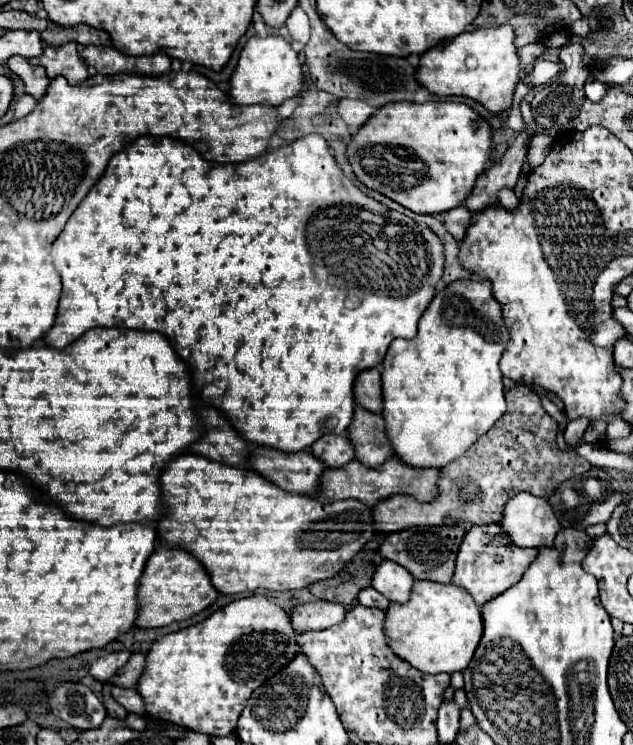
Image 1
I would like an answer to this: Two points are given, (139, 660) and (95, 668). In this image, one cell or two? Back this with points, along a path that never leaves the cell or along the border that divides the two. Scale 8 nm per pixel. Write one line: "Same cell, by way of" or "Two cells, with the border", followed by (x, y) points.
Two cells, with the border (109, 681), (116, 674), (116, 671), (119, 671), (128, 662), (128, 659), (131, 657), (132, 650)

